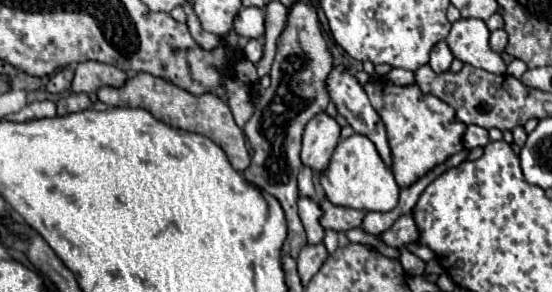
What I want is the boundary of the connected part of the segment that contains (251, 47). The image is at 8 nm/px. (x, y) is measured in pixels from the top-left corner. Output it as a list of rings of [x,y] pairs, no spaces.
[[[250,39],[246,45],[244,45],[244,49],[242,49],[242,53],[244,53],[244,57],[246,59],[250,59],[252,63],[258,63],[260,61],[260,57],[262,57],[262,43],[258,41],[258,39]]]

